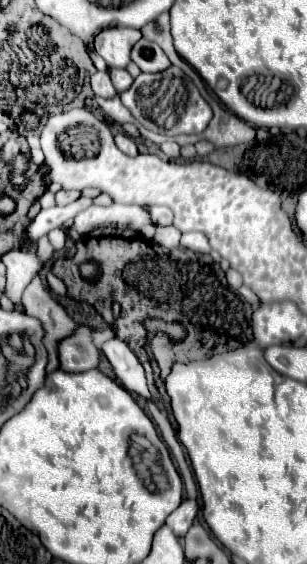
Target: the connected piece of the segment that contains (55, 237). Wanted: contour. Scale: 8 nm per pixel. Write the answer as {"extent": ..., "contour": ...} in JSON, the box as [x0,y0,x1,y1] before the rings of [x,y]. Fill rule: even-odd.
{"extent":[48,227,67,250],"contour":[[[57,227],[48,234],[49,241],[51,241],[50,244],[52,244],[52,247],[55,250],[64,248],[67,239],[67,234],[65,233],[66,232],[62,230],[62,227]]]}

